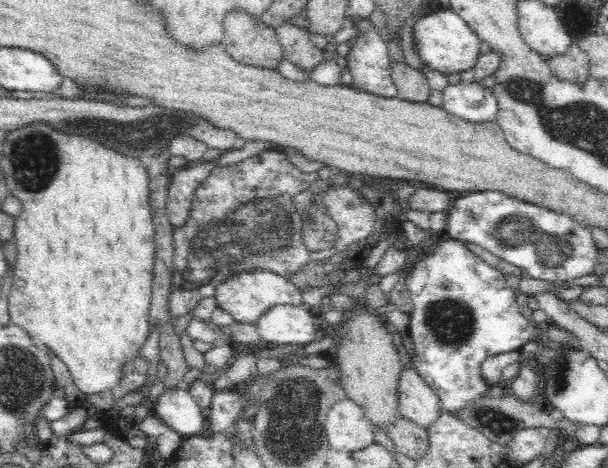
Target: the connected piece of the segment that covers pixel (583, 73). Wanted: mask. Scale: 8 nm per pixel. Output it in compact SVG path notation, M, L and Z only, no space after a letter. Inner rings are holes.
M571 43L568 51L565 51L563 55L542 57L542 59L552 68L555 76L561 80L573 81L575 84L583 86L584 81L587 81L589 77L590 58L577 43Z

